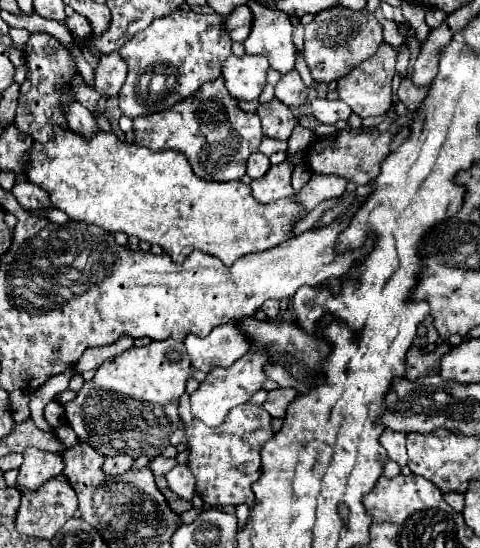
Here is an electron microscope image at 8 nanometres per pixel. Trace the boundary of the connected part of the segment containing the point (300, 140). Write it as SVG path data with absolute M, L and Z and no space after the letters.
M298 126L298 128L294 130L294 136L290 136L290 140L288 140L288 146L290 146L290 150L288 150L288 162L294 164L292 158L290 158L290 154L294 154L294 152L298 152L298 150L306 150L306 148L314 142L314 138L316 138L314 130L310 130L310 128L300 128L300 126Z

